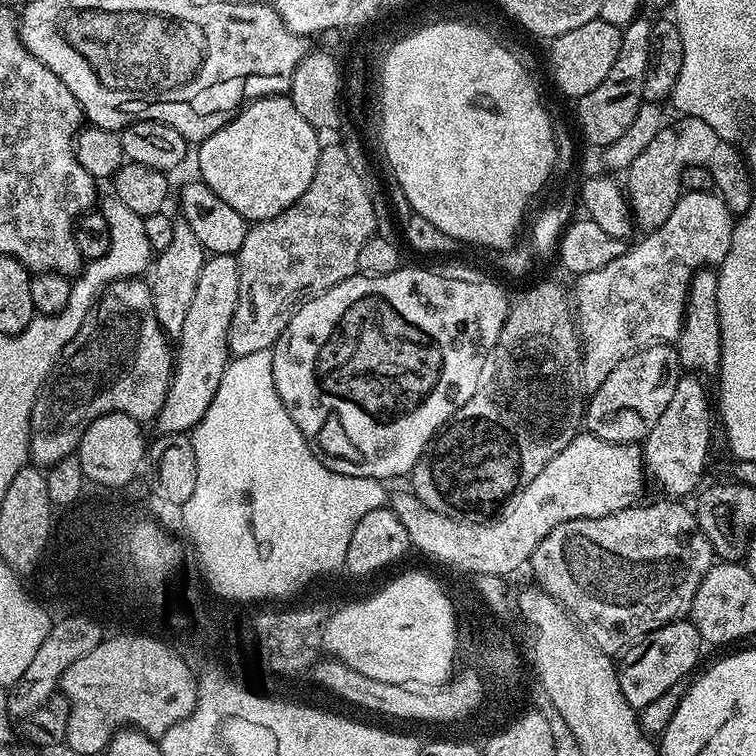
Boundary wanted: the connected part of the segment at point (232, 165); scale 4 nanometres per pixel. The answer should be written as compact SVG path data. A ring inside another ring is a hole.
M287 95L264 96L261 100L253 100L245 104L229 124L222 126L214 134L210 134L210 138L199 141L197 148L200 149L197 152L195 149L194 152L194 160L196 156L196 164L200 167L199 179L203 180L206 186L210 186L210 190L214 190L214 194L218 194L218 198L222 198L222 202L234 206L234 210L238 210L238 214L242 214L245 220L249 222L269 220L278 214L282 214L282 210L286 210L294 202L298 202L298 198L302 198L302 194L306 194L306 190L314 178L314 170L318 166L318 158L322 147L322 140L319 140L316 136L319 136L318 130L314 126L310 126L310 122L306 122L306 118L302 118L302 114L298 114L298 110L294 110L292 101Z

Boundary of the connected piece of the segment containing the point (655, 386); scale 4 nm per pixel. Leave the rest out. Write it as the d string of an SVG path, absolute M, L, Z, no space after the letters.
M669 343L652 344L618 362L598 390L586 400L586 428L593 436L615 444L640 444L654 428L682 375L680 356Z

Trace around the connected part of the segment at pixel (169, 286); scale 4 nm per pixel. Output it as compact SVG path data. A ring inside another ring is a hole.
M177 219L170 247L158 253L150 272L154 314L158 318L160 329L169 338L178 338L182 334L182 326L186 323L186 314L190 311L190 302L194 298L195 288L198 287L198 274L202 274L205 259L204 247L202 242L198 242L194 230L190 230L184 219Z

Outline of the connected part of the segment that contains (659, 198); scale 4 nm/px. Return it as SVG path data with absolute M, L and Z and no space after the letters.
M683 117L678 122L665 125L626 169L628 178L626 182L624 180L624 186L633 223L646 234L670 218L671 211L682 195L681 174L692 165L702 165L708 169L715 189L725 198L725 204L733 215L741 216L748 212L755 199L752 184L754 178L748 169L747 159L741 151L739 153L735 149L733 143L715 133L703 117Z

